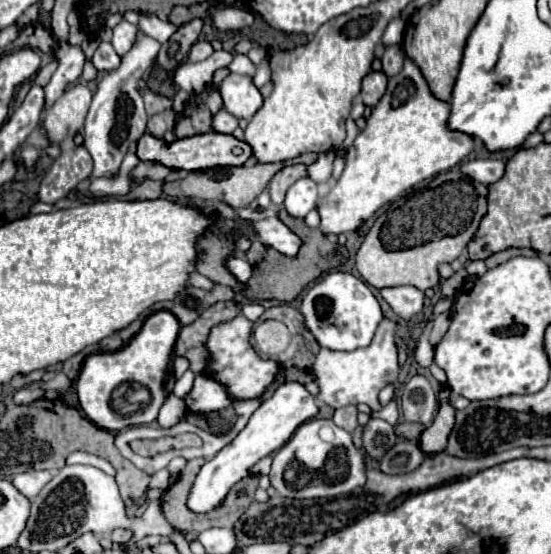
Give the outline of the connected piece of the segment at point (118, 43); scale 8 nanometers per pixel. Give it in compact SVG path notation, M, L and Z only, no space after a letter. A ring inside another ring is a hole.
M120 21L120 23L114 27L112 47L114 47L114 51L116 51L120 57L128 53L130 45L134 45L136 31L138 31L138 27L132 25L132 23L128 23L128 21Z

